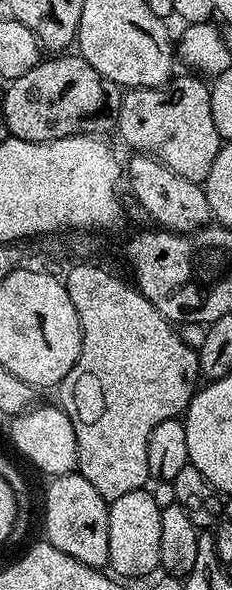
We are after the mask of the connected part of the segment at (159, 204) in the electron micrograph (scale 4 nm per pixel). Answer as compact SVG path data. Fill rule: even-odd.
M134 156L130 162L130 190L138 197L138 202L155 218L157 225L176 234L193 234L211 221L210 205L205 189L184 176L176 176L172 168L155 158Z

